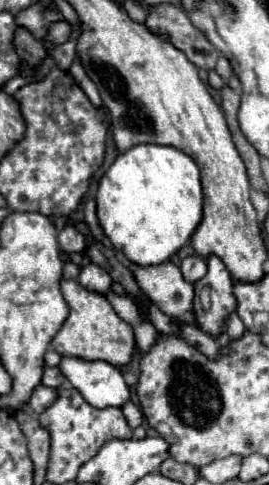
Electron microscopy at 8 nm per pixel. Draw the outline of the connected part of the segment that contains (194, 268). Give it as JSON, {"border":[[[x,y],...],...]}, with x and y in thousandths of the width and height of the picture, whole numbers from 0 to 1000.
{"border":[[[743,526],[684,530],[669,559],[677,559],[677,567],[699,584],[729,584],[736,575],[751,575],[766,567],[766,534],[743,530]]]}

